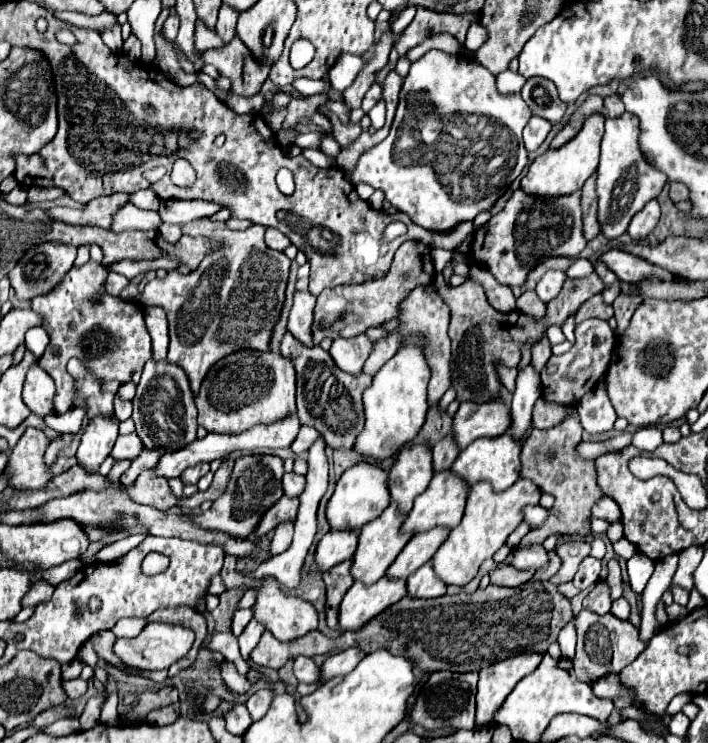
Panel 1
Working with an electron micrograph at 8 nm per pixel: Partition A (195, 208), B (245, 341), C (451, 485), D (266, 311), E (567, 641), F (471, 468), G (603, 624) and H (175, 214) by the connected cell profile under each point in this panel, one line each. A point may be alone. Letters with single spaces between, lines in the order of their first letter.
A H
B D
C
E
F
G

